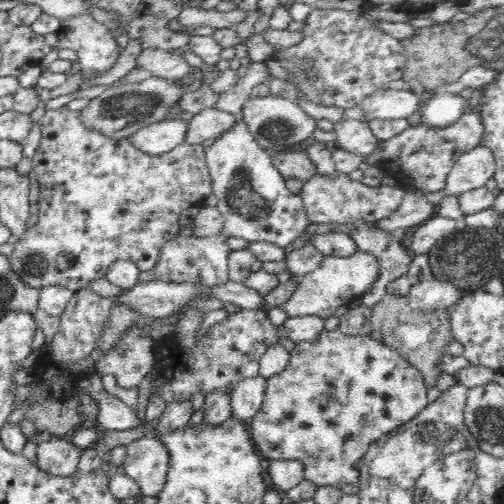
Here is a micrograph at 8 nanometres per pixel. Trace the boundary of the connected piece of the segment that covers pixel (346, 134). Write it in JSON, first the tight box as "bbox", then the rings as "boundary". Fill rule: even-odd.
{"bbox":[333,119,379,157],"boundary":[[[344,119],[333,126],[333,131],[338,148],[362,157],[370,154],[379,140],[366,120]]]}

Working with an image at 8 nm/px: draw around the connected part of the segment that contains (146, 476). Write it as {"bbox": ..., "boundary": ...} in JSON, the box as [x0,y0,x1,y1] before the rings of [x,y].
{"bbox":[124,435,169,497],"boundary":[[[148,435],[125,447],[124,473],[138,483],[142,495],[156,497],[167,477],[169,454],[164,443]]]}

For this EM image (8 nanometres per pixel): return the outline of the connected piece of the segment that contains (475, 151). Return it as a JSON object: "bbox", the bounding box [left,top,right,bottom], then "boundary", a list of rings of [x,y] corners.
{"bbox":[444,146,496,195],"boundary":[[[475,146],[458,157],[450,169],[445,184],[444,194],[461,195],[472,189],[486,185],[493,177],[496,163],[492,152],[484,146]]]}

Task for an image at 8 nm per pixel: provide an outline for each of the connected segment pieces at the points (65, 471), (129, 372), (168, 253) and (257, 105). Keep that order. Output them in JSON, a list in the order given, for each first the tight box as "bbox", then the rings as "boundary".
[{"bbox":[37,438,83,477],"boundary":[[[62,438],[38,444],[37,465],[50,476],[68,477],[79,470],[83,450],[72,445],[70,439]]]},{"bbox":[96,328,156,388],"boundary":[[[134,328],[122,336],[122,340],[116,346],[104,354],[101,360],[96,362],[96,372],[100,376],[108,374],[116,377],[116,386],[118,388],[137,388],[140,382],[152,372],[156,356],[156,342],[150,337],[148,331],[141,328]]]},{"bbox":[153,230,233,286],"boundary":[[[224,230],[220,234],[210,234],[210,236],[177,235],[161,248],[160,261],[153,270],[156,280],[204,283],[206,286],[218,286],[220,283],[228,282],[229,258],[233,254],[232,248],[226,242],[228,238],[230,234]]]},{"bbox":[242,94,317,154],"boundary":[[[271,94],[265,97],[250,97],[243,106],[242,115],[259,147],[270,154],[290,152],[295,147],[306,145],[317,128],[316,120],[304,112],[298,104]]]}]

